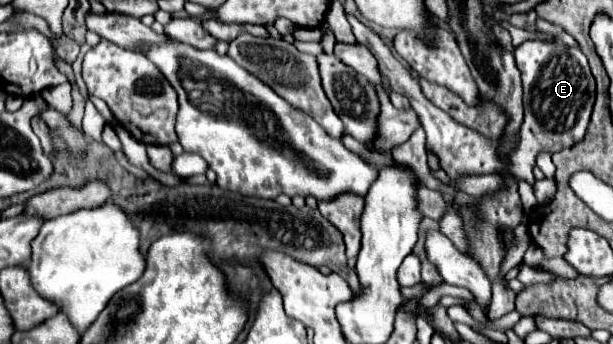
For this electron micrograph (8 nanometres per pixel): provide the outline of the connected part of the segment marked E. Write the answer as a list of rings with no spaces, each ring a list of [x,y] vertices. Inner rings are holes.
[[[524,41],[516,51],[516,65],[524,83],[524,123],[520,129],[520,145],[514,151],[514,175],[530,185],[536,183],[532,167],[538,151],[562,151],[582,141],[590,123],[596,97],[596,81],[590,73],[588,59],[580,47],[564,47],[562,43]]]

